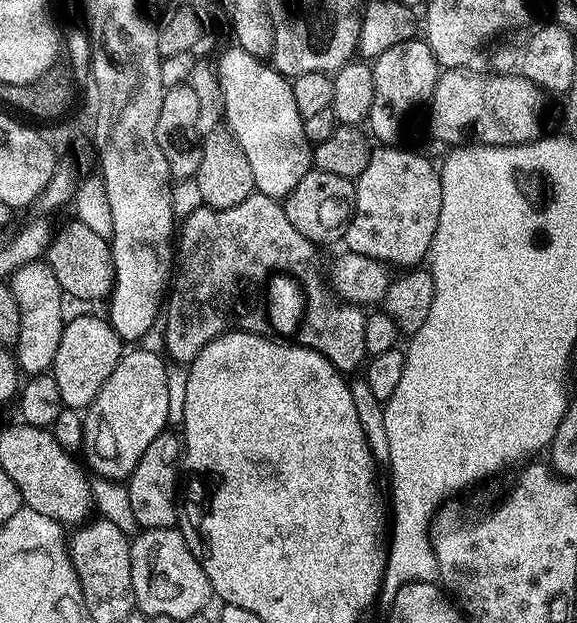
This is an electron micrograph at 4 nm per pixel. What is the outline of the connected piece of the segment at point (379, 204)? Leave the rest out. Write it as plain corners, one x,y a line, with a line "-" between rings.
376,147
356,182
356,210
344,232
342,241
347,252
366,255
375,261
381,261
385,267
397,265
397,270
407,271
419,266
427,258
428,248
432,246
432,236
438,227
438,215
442,215
442,183
439,168
431,165
420,153
400,147

